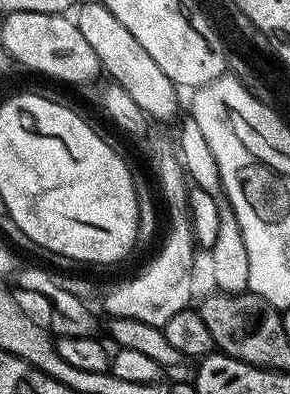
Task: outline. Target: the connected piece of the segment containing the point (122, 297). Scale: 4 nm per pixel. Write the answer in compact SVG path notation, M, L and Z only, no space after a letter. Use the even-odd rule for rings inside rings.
M167 213L169 234L161 245L161 250L145 265L142 273L104 290L101 305L109 312L110 318L139 319L139 323L165 326L167 319L179 315L179 311L190 308L189 296L193 293L193 253L195 242L193 229L189 226L188 213Z

